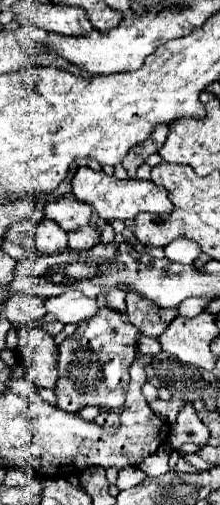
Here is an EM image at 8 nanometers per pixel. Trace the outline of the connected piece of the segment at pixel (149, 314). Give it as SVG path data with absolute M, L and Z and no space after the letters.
M133 291L127 293L127 315L129 321L147 337L159 337L171 319L175 319L177 307L175 309L161 309L155 307L155 303L147 303L141 295L135 295Z

